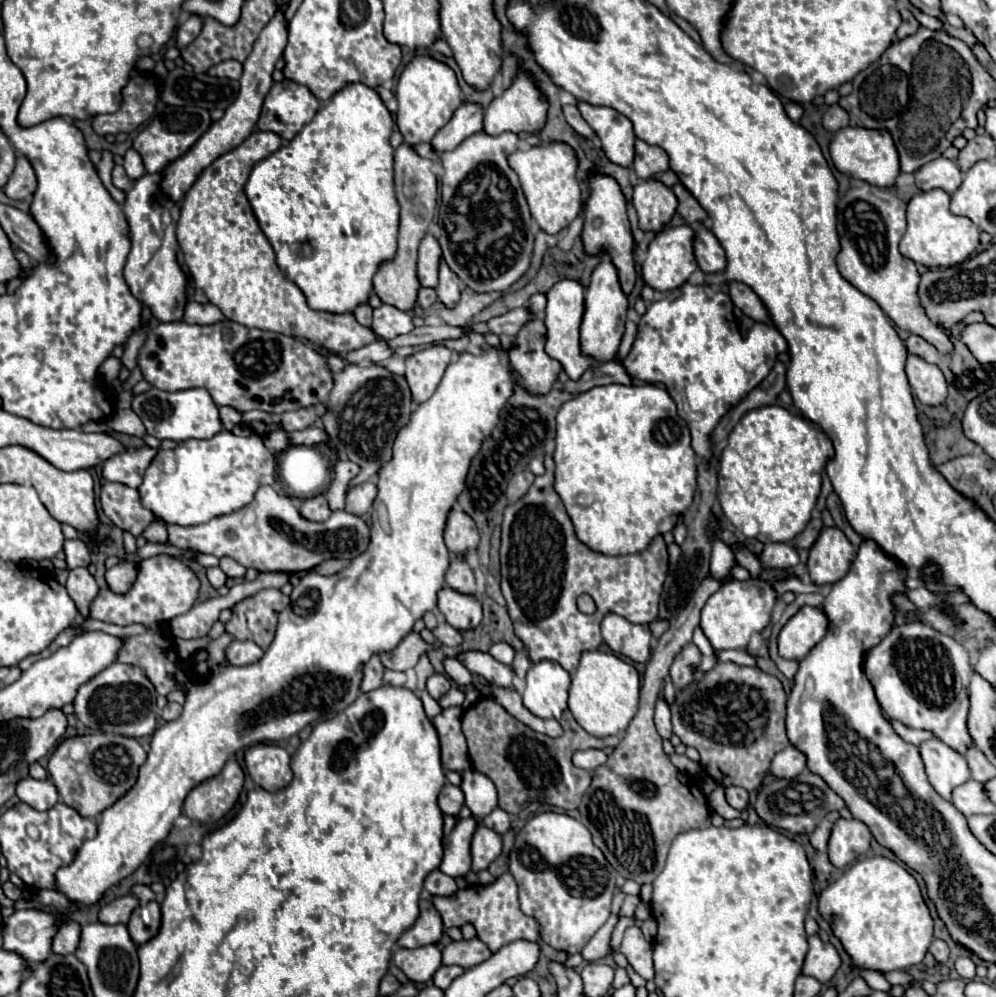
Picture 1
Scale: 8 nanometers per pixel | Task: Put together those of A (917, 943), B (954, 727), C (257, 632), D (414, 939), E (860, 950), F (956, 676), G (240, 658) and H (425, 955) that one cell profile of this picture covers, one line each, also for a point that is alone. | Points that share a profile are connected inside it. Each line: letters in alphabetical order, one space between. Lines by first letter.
A E
B F
C
D
G
H

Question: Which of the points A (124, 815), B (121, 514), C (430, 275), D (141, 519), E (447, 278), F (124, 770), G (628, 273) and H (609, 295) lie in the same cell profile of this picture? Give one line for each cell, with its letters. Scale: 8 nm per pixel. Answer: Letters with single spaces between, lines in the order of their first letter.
A
B D
C
E
F
G
H

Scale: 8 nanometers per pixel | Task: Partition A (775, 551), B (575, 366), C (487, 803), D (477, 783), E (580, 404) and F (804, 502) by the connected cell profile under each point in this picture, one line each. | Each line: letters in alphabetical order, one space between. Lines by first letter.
A
B
C D
E
F

